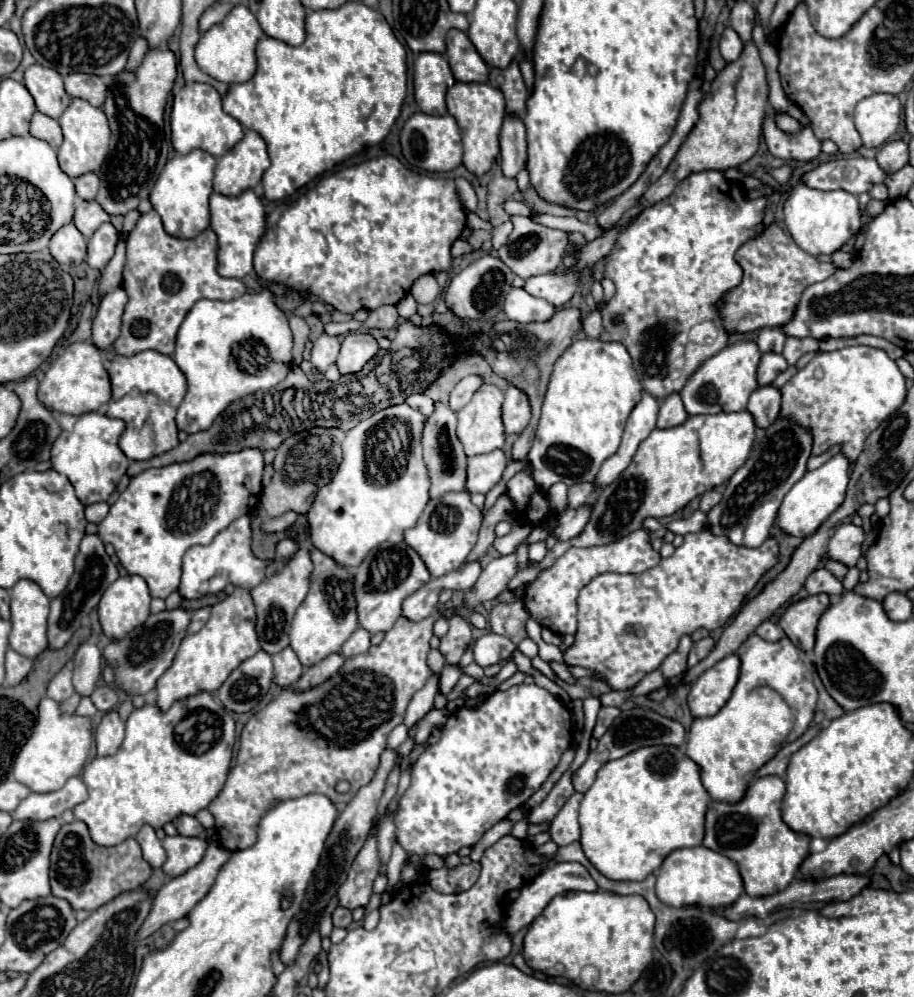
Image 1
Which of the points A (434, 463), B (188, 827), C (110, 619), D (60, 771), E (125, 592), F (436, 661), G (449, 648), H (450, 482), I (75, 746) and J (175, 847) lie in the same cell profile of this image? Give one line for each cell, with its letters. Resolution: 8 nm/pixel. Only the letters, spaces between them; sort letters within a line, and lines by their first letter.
A H
B
C E
D I
F
G
J

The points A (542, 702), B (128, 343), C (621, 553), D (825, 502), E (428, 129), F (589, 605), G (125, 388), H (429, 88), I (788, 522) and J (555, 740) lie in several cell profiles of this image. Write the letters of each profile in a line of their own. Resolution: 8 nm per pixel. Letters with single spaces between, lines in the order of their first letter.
A J
B
C
D I
E
F
G
H

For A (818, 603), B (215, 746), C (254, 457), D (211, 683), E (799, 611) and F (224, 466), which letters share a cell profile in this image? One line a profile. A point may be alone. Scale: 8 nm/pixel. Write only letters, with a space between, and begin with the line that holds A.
A E
B
C F
D

